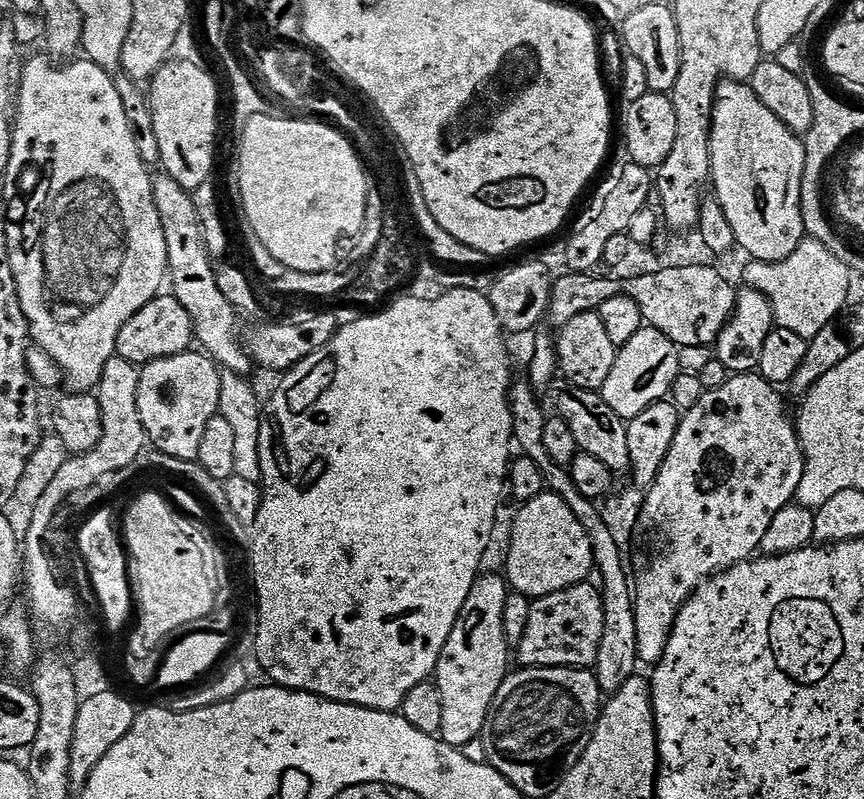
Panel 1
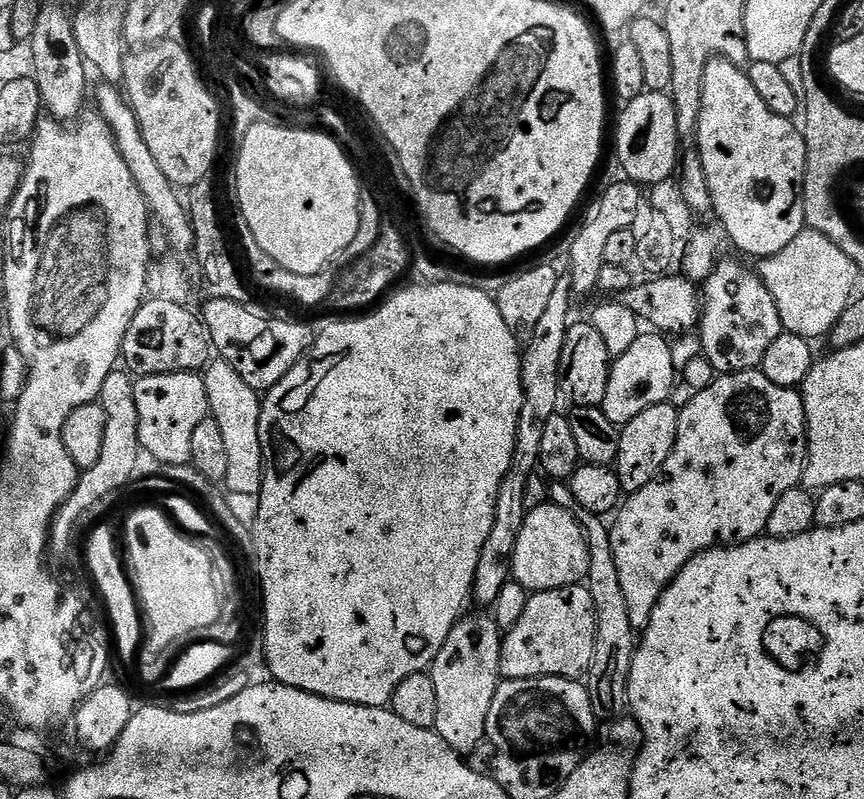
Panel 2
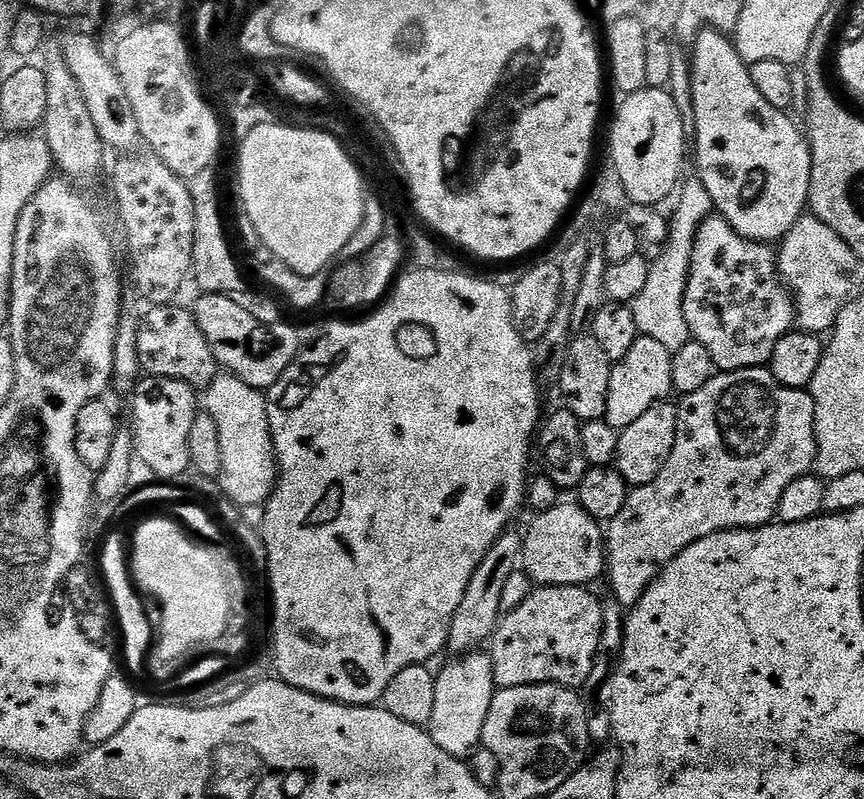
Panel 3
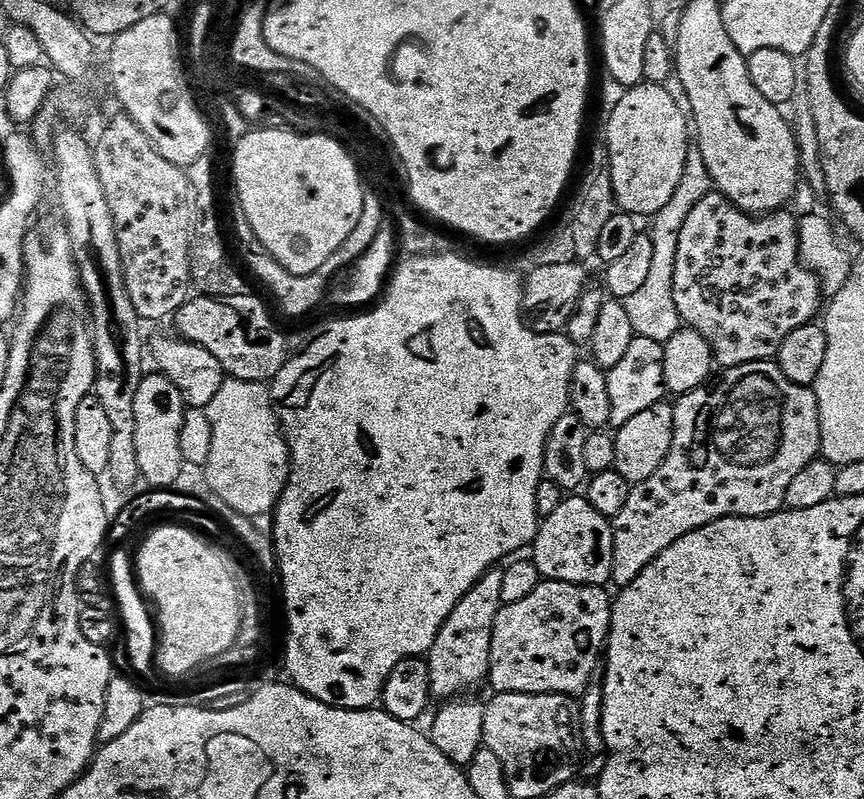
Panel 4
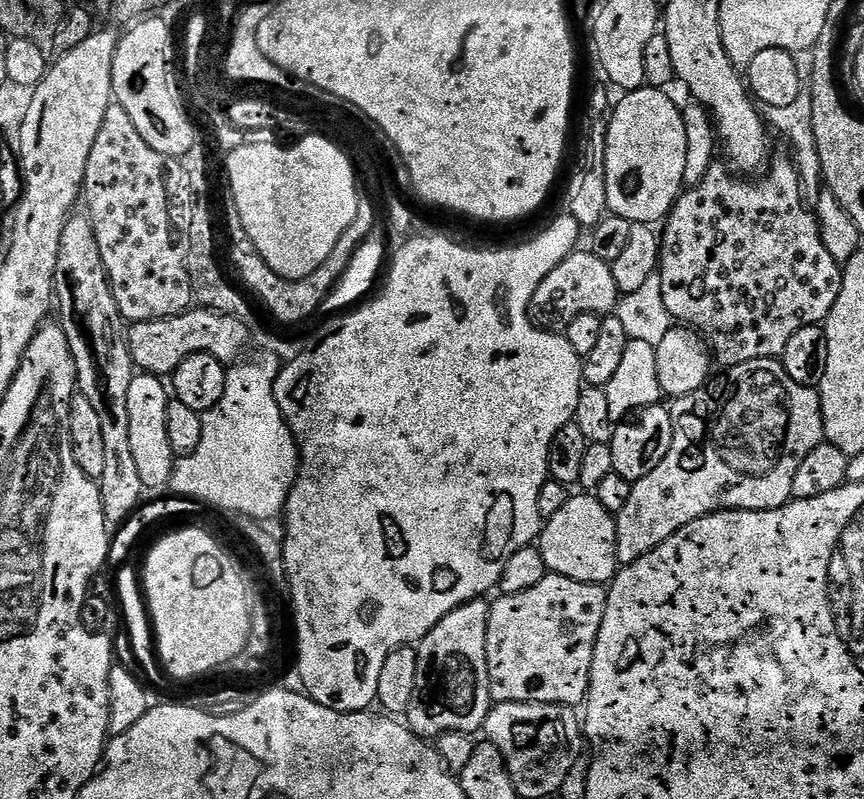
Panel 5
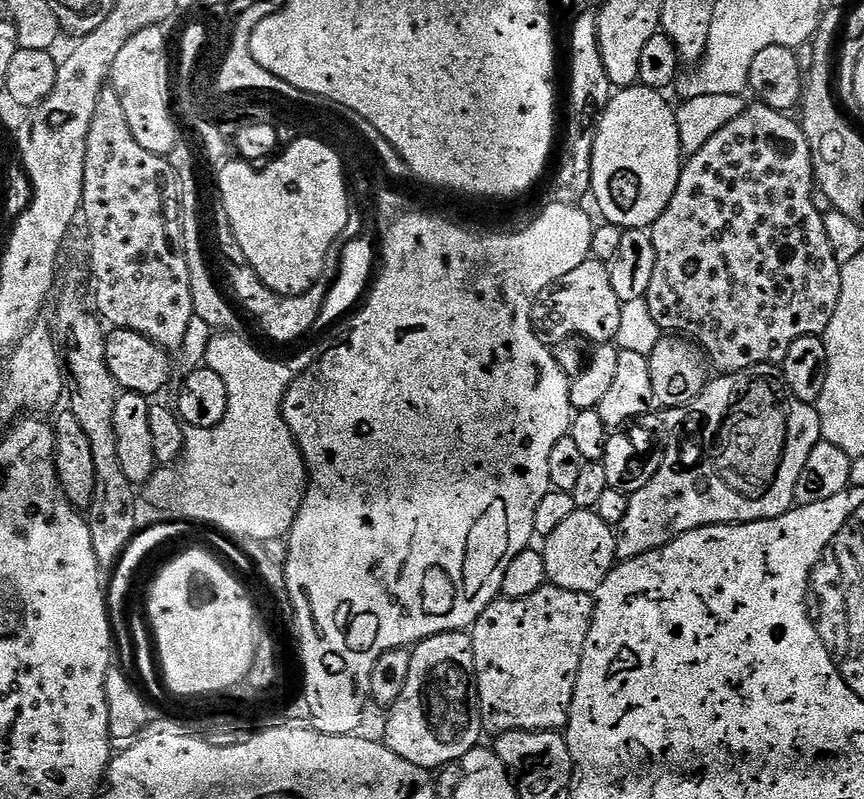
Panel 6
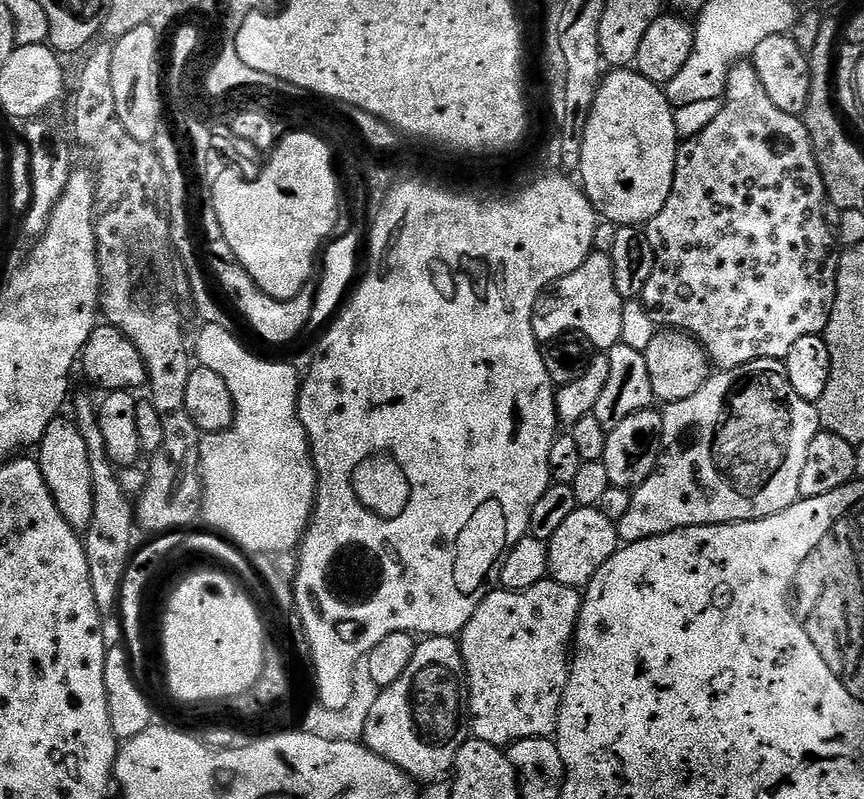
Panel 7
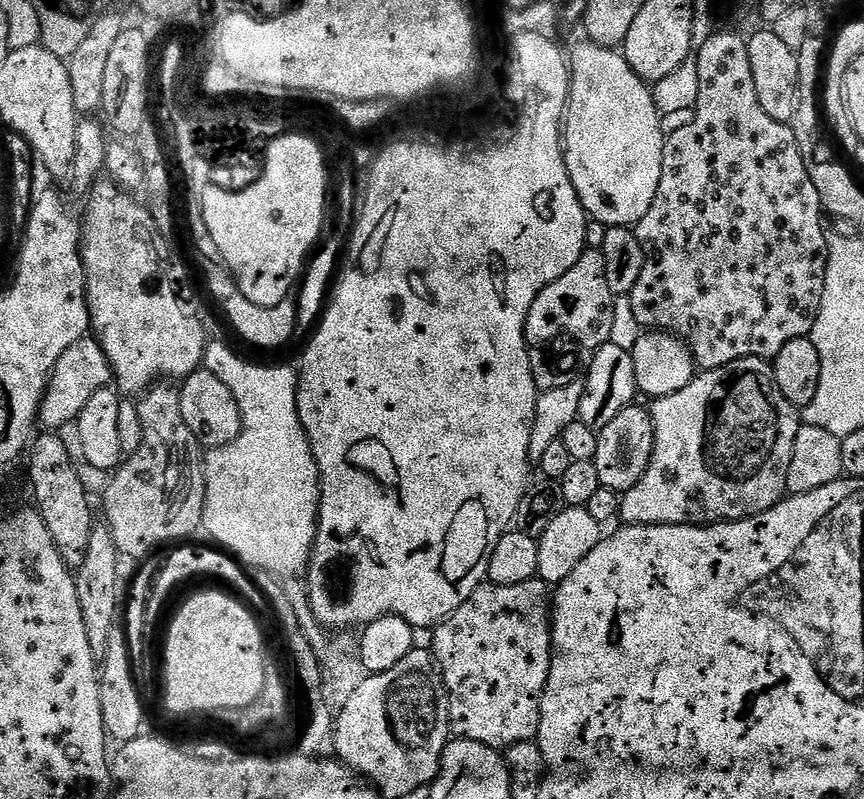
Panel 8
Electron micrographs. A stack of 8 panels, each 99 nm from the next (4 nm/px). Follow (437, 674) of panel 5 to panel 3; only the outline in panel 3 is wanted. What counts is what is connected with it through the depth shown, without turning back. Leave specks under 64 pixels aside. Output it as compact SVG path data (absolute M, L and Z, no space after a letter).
M505 530L494 546L490 546L486 558L478 562L478 570L474 570L474 578L470 578L470 586L466 586L466 594L462 594L462 602L458 602L458 610L450 622L446 645L449 653L467 654L483 649L491 641L492 633L502 619L502 589L510 579L510 574L517 572L524 550L521 533L512 531Z

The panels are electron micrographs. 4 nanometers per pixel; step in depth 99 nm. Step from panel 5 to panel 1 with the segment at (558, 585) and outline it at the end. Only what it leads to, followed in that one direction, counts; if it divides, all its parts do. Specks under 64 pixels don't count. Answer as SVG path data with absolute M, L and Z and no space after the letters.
M595 583L575 584L566 590L558 590L549 596L532 600L530 622L526 622L526 634L515 649L514 656L525 668L583 668L591 669L598 658L598 646L602 642L602 622L604 621L604 599Z

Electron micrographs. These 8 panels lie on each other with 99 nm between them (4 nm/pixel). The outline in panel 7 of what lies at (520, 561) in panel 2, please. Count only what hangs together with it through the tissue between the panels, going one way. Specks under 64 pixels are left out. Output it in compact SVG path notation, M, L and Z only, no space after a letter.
M577 506L574 514L554 530L548 545L548 576L571 588L583 589L600 567L616 552L618 547L618 528L599 507L581 508Z

